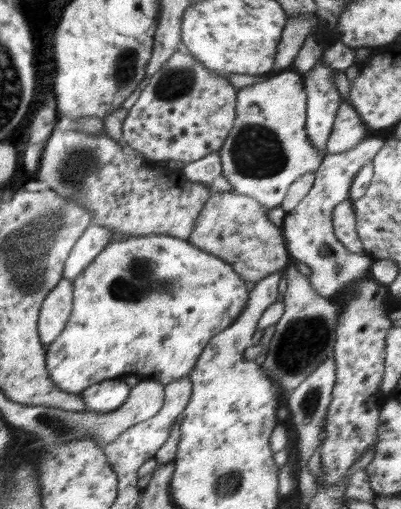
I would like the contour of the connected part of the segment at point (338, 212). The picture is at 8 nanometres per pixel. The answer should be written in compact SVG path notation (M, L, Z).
M349 198L341 201L333 211L333 232L336 239L344 245L348 251L365 255L363 245L357 234L356 216L353 202Z

